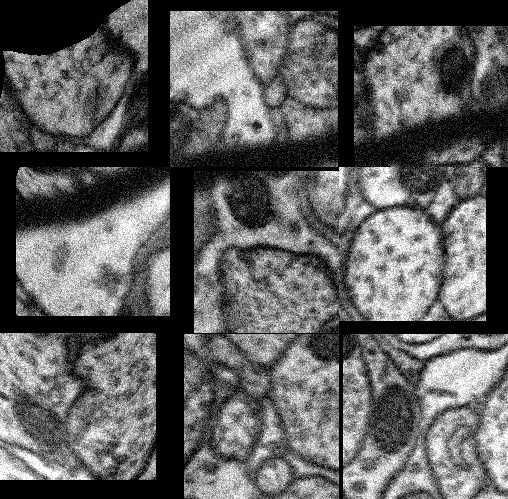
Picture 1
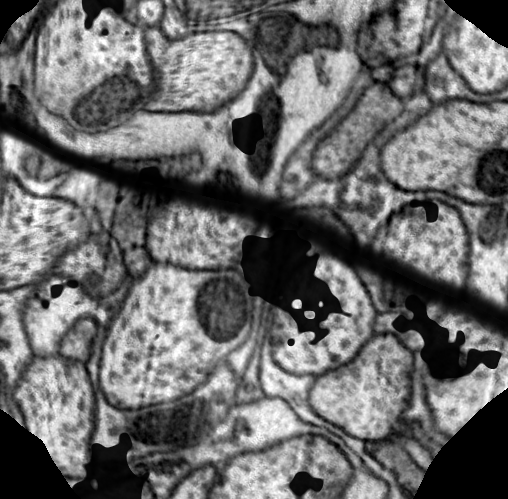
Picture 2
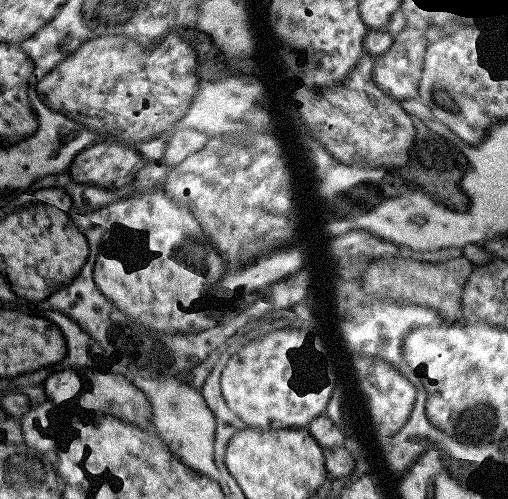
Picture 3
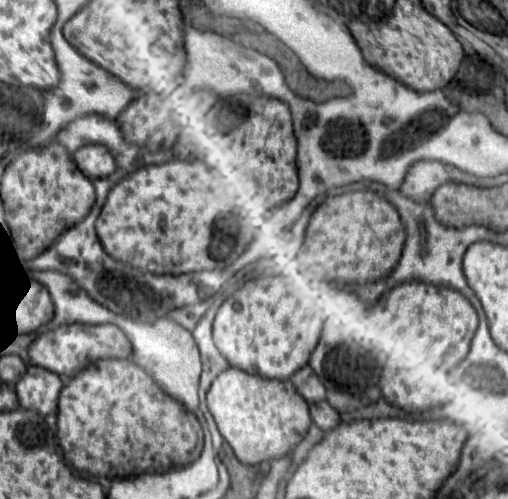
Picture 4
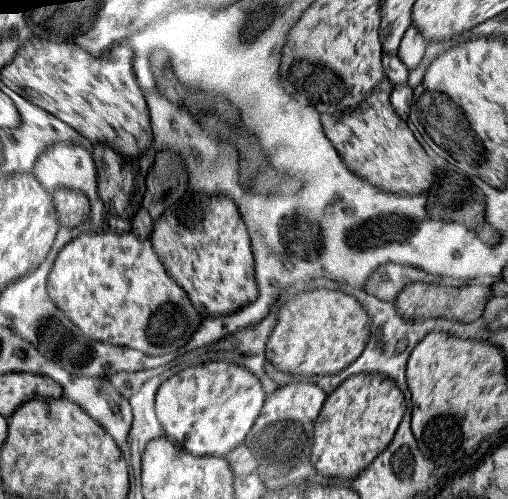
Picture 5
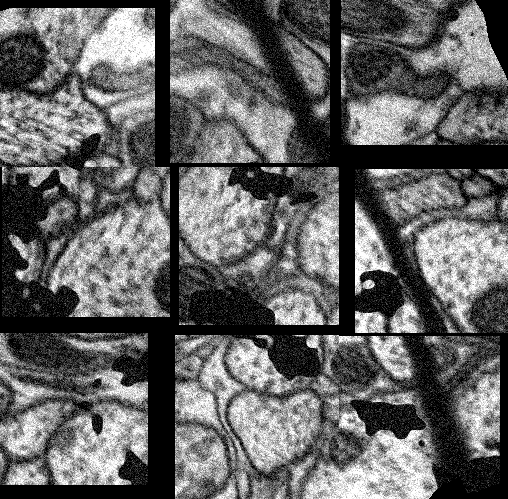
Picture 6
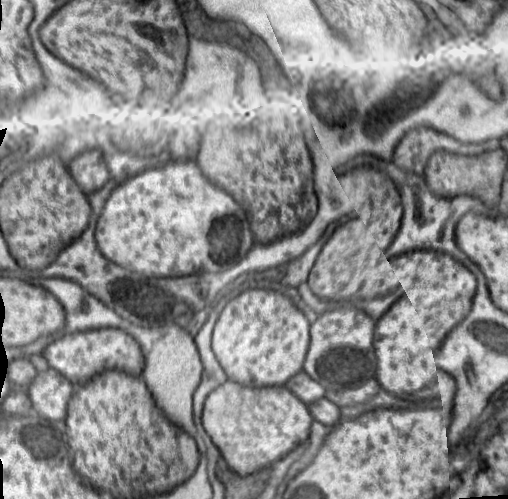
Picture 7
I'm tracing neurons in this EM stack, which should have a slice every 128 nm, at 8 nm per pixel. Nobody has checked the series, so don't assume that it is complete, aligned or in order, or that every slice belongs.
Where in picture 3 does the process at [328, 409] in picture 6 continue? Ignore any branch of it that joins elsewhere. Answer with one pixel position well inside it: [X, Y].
[340, 463]

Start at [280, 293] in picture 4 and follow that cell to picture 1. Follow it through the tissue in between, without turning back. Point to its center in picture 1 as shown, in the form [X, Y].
[394, 271]

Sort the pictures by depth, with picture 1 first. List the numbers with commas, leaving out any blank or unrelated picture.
1, 3, 7, 4, 5, 2, 6

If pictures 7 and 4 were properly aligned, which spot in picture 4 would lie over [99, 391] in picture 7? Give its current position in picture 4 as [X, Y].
[94, 386]

